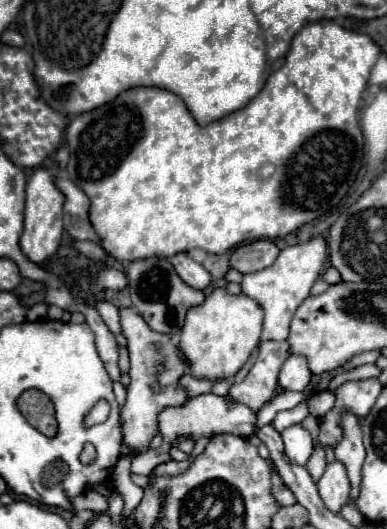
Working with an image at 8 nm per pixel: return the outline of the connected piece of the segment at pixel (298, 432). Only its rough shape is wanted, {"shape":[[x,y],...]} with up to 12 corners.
{"shape":[[302,424],[282,432],[286,456],[304,466],[312,436]]}

